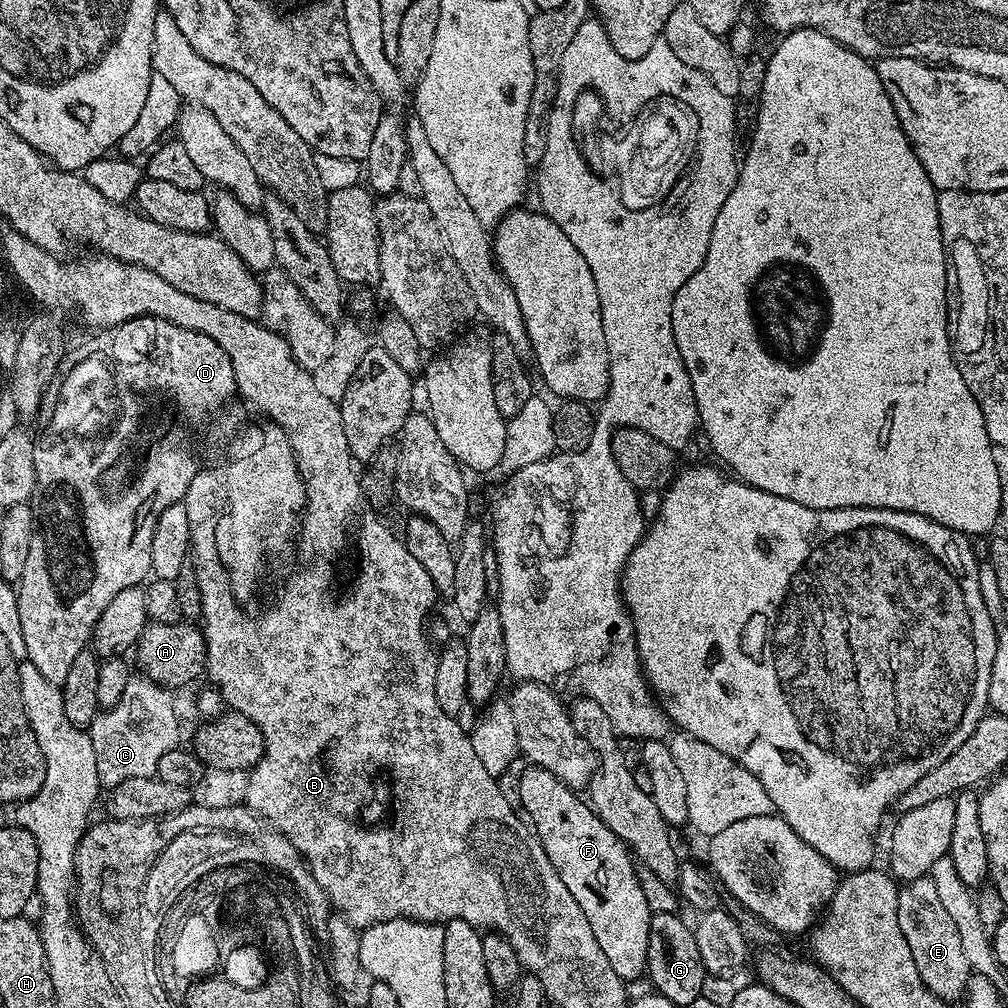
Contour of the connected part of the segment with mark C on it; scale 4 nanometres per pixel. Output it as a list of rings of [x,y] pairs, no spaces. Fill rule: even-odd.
[[[143,674],[131,677],[122,698],[111,710],[101,711],[92,719],[90,735],[94,742],[94,758],[98,758],[98,778],[105,789],[117,788],[122,782],[132,778],[155,776],[161,771],[166,757],[177,751],[180,740],[180,720],[176,717],[176,708],[172,705],[173,693],[149,680]]]

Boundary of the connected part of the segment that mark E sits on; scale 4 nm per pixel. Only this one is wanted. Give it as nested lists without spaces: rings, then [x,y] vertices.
[[[919,876],[901,887],[898,924],[906,938],[906,946],[910,946],[910,954],[914,954],[914,966],[918,966],[922,982],[940,1000],[959,1001],[967,989],[973,971],[962,951],[962,938],[958,938],[958,930],[950,914],[946,914],[946,906],[942,906],[938,898],[935,880],[928,876]]]

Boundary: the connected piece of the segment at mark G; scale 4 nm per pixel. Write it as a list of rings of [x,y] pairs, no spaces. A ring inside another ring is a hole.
[[[652,913],[650,930],[648,931],[648,966],[647,979],[651,980],[652,987],[661,996],[678,1006],[685,1006],[698,999],[704,989],[706,973],[702,966],[702,954],[698,954],[696,933],[680,917],[680,914]]]

